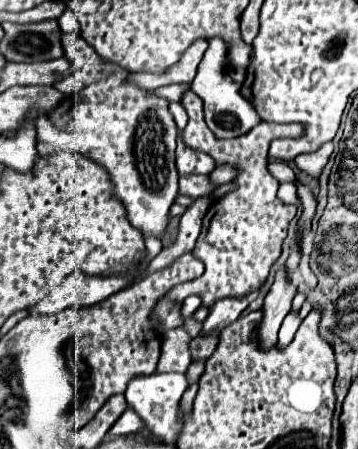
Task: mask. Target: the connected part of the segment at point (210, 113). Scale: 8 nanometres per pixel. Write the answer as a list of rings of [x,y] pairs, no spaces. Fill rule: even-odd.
[[[211,39],[209,47],[203,55],[203,61],[199,63],[197,75],[191,83],[191,89],[201,97],[205,105],[205,123],[217,137],[239,137],[247,133],[251,127],[255,127],[261,119],[255,113],[253,105],[241,95],[239,85],[229,77],[229,73],[223,71],[223,57],[225,55],[225,43],[223,39]]]

